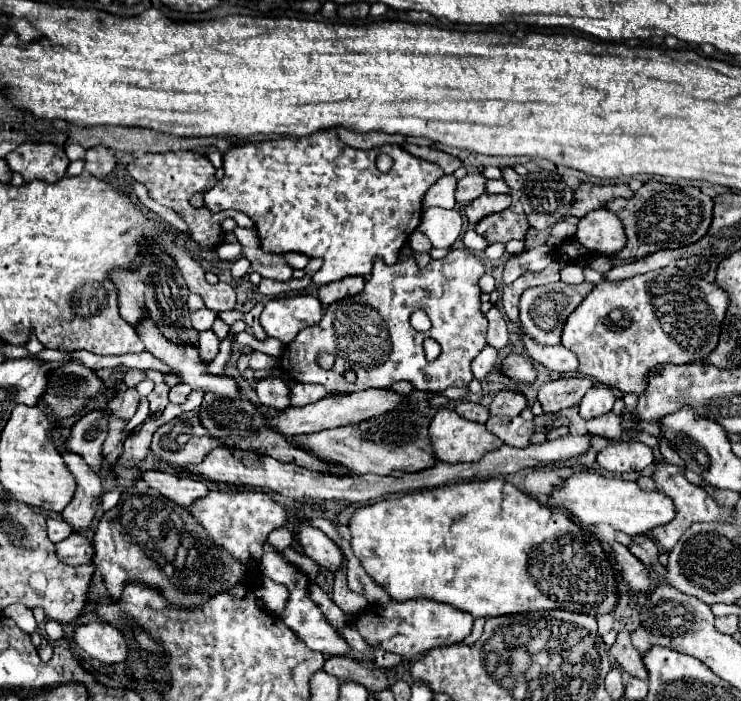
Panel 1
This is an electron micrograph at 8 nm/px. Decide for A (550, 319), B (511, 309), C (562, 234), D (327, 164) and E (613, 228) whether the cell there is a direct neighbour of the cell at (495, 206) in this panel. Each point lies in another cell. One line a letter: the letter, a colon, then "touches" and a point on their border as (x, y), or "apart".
A: apart
B: apart
C: apart
D: apart
E: apart

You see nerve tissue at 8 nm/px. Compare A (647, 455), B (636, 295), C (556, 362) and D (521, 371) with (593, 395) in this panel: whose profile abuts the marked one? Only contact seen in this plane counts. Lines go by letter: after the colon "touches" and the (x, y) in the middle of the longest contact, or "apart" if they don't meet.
A: apart
B: touches (602, 384)
C: apart
D: apart

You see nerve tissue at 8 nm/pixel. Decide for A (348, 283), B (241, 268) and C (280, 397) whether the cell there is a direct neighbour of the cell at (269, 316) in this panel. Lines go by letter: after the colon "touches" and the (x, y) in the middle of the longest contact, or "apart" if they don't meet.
A: touches (319, 301)
B: apart
C: apart

